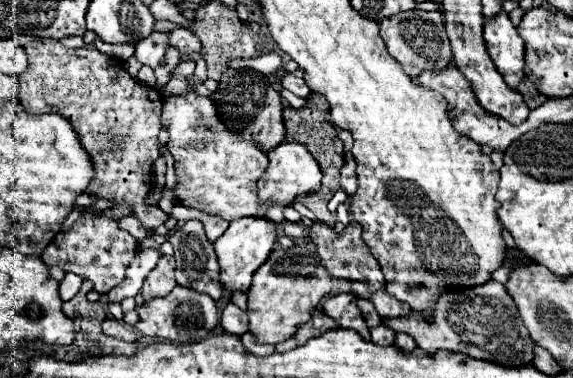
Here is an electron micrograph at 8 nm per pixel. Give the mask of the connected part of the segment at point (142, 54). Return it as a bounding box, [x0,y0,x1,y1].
[135,32,169,68]

